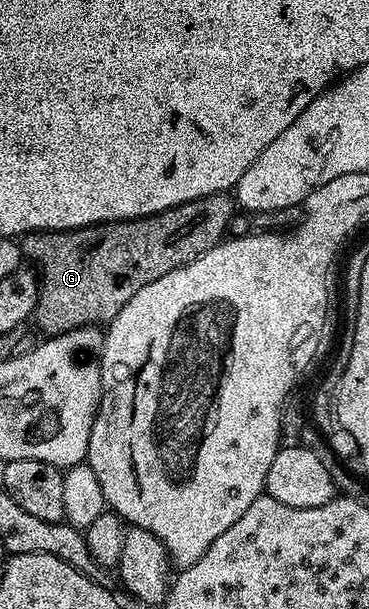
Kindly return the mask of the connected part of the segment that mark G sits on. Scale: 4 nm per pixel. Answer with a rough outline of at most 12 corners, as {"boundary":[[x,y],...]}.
{"boundary":[[217,192],[135,220],[26,233],[49,338],[109,325],[221,244]]}

